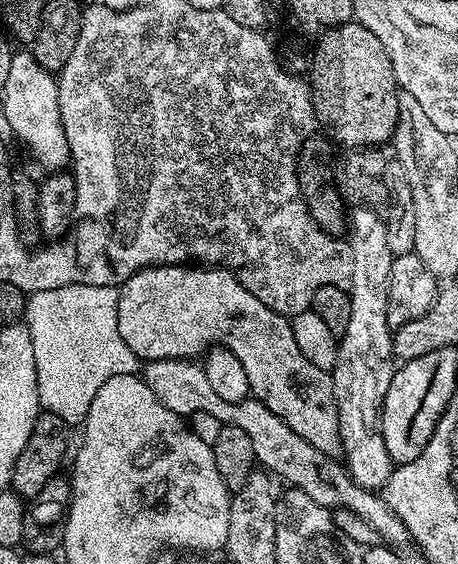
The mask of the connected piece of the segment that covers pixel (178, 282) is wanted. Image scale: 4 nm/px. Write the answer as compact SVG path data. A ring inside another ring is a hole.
M185 263L183 265L151 265L148 269L140 269L134 275L130 275L130 279L126 279L124 284L119 286L119 290L118 335L122 335L122 343L126 343L126 347L130 347L130 351L134 351L134 355L141 362L161 361L162 359L187 361L199 358L199 353L200 356L207 354L208 350L213 347L229 349L240 360L242 367L246 367L248 387L251 396L255 400L261 401L266 407L270 407L270 411L277 413L288 424L290 431L298 431L298 435L302 435L302 439L306 439L306 443L314 443L314 447L318 447L318 451L322 451L328 457L339 458L341 456L338 411L335 407L331 372L314 367L314 363L310 363L310 359L306 359L306 355L302 355L298 342L294 339L291 320L283 317L278 311L266 307L266 303L262 303L262 299L256 298L255 295L250 295L250 291L246 291L246 287L242 287L242 283L232 274L230 269L223 267L197 267L192 263Z

